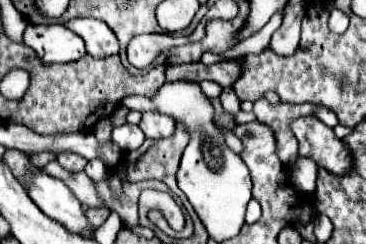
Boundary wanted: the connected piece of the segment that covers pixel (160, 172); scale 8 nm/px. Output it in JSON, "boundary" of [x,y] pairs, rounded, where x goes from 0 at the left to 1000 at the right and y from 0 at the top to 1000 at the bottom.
{"boundary":[[[484,508],[484,533],[467,566],[396,574],[380,615],[347,631],[347,738],[440,738],[467,762],[467,779],[478,779],[478,795],[505,828],[505,795],[484,770],[478,705],[489,689],[489,656],[511,582],[516,549],[495,508]]]}

